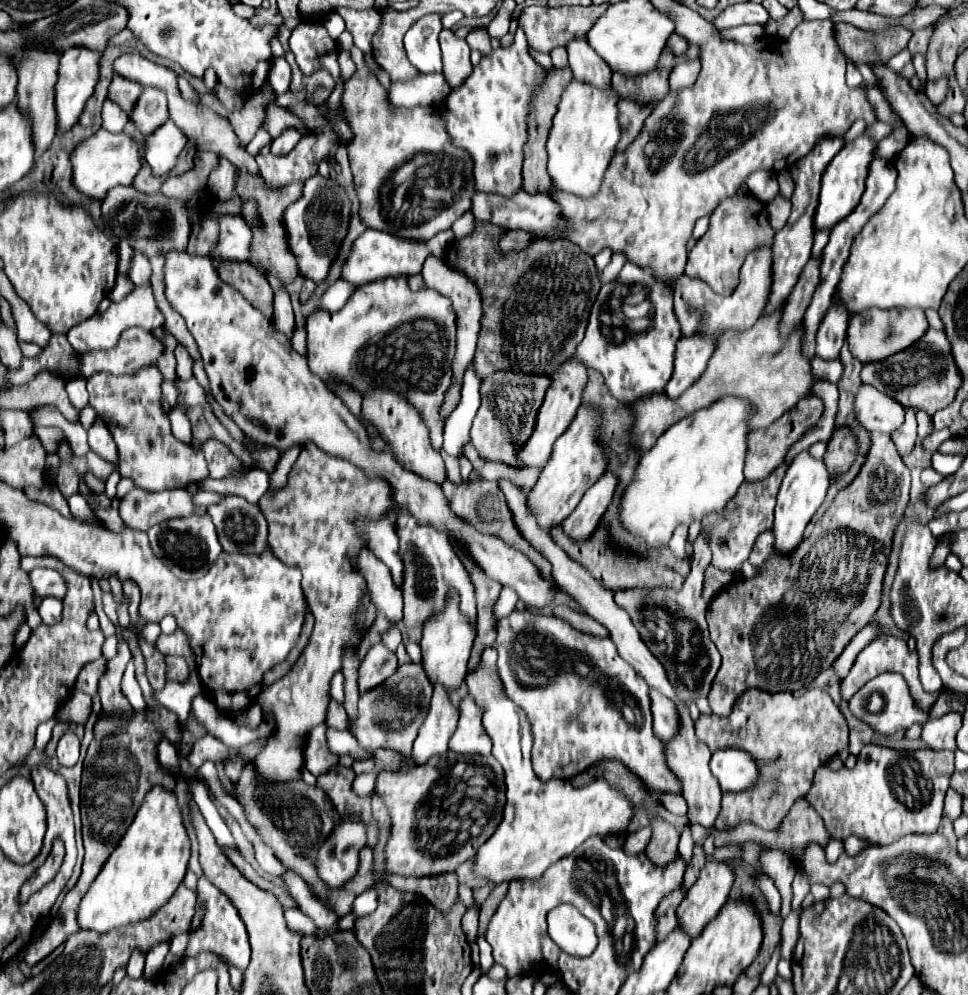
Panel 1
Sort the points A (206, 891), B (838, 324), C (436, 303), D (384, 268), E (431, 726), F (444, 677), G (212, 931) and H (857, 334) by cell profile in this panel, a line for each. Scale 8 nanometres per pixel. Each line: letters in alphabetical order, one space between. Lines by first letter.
A G
B
C
D
E
F
H

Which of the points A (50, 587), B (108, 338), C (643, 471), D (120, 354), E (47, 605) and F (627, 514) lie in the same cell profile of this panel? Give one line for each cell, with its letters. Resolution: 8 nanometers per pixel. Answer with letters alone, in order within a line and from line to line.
A
B
C F
D
E

